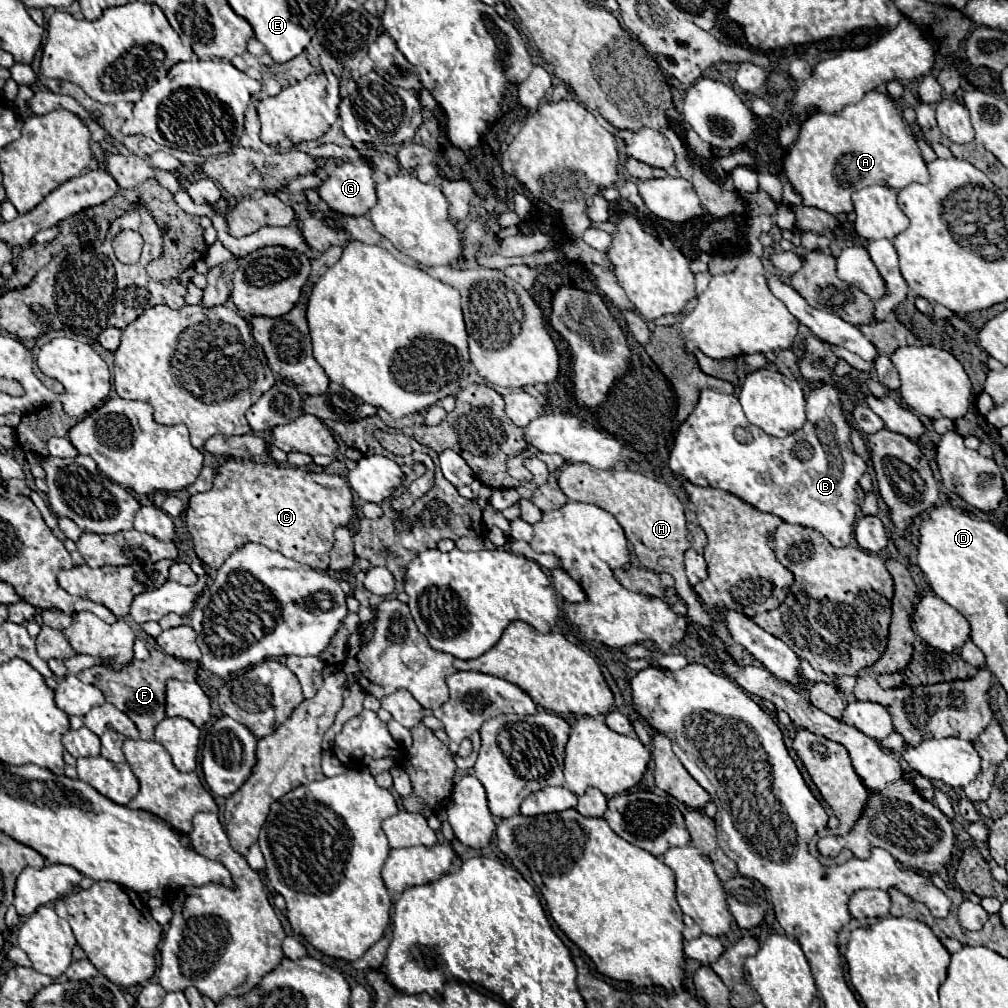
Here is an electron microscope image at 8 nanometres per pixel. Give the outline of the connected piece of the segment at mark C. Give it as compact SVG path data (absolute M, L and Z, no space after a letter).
M227 460L217 468L213 488L199 492L189 498L185 512L189 534L195 542L197 556L211 568L221 568L225 560L241 546L255 542L269 550L277 550L287 558L307 564L317 570L329 568L329 552L333 548L333 530L337 526L349 524L353 512L351 490L347 482L335 474L327 472L305 472L297 466L279 466L273 462L253 462L253 460Z

